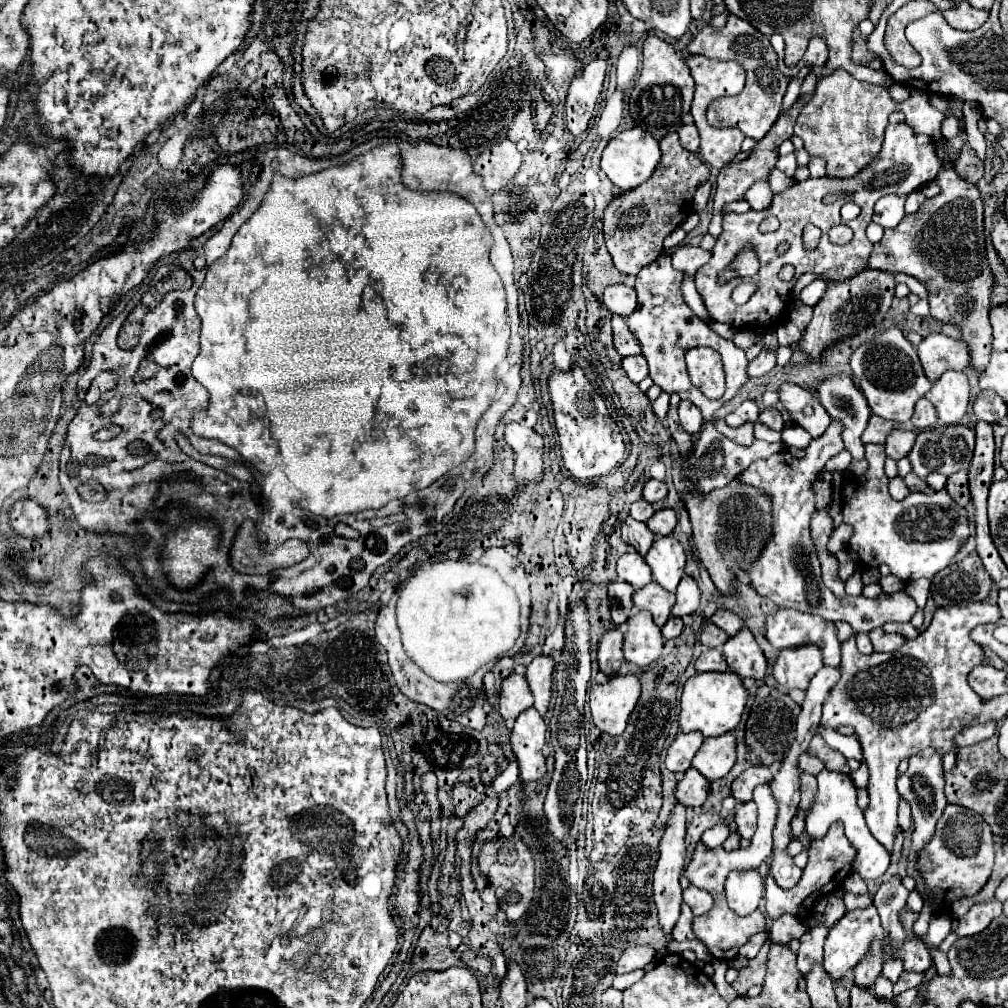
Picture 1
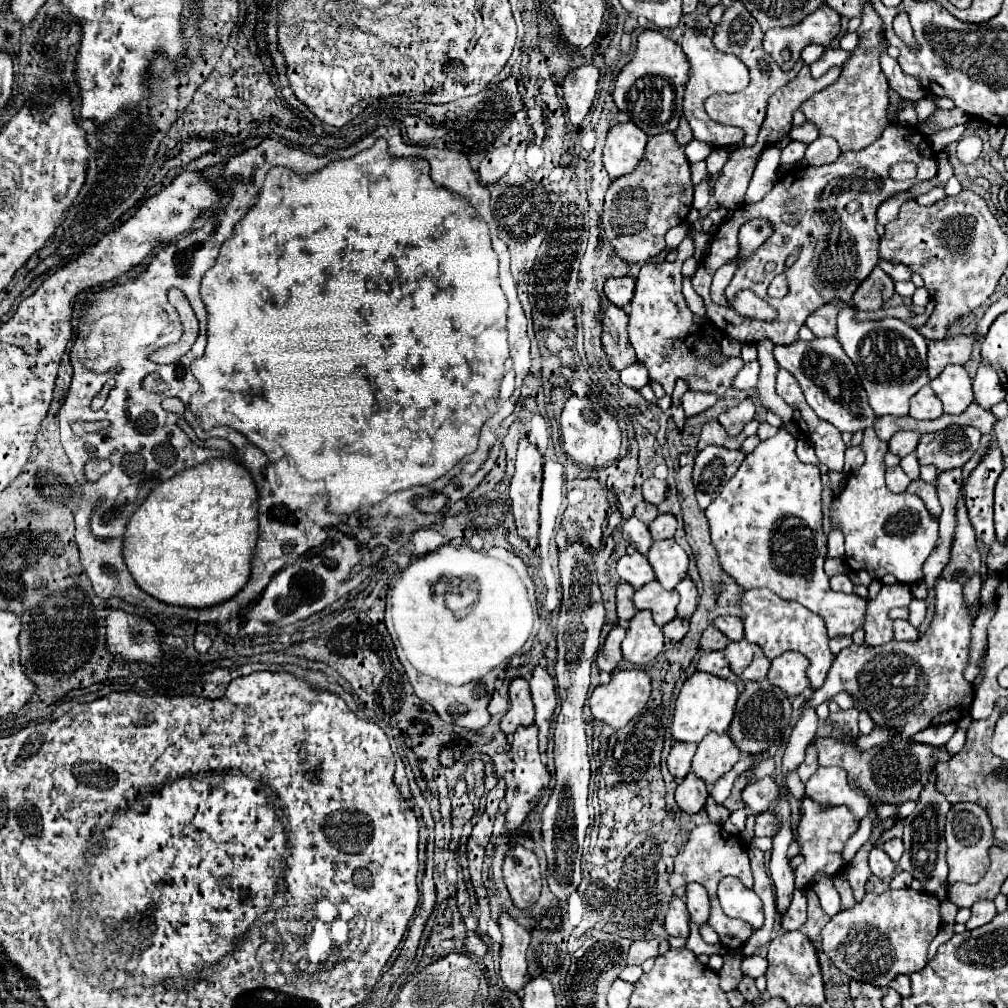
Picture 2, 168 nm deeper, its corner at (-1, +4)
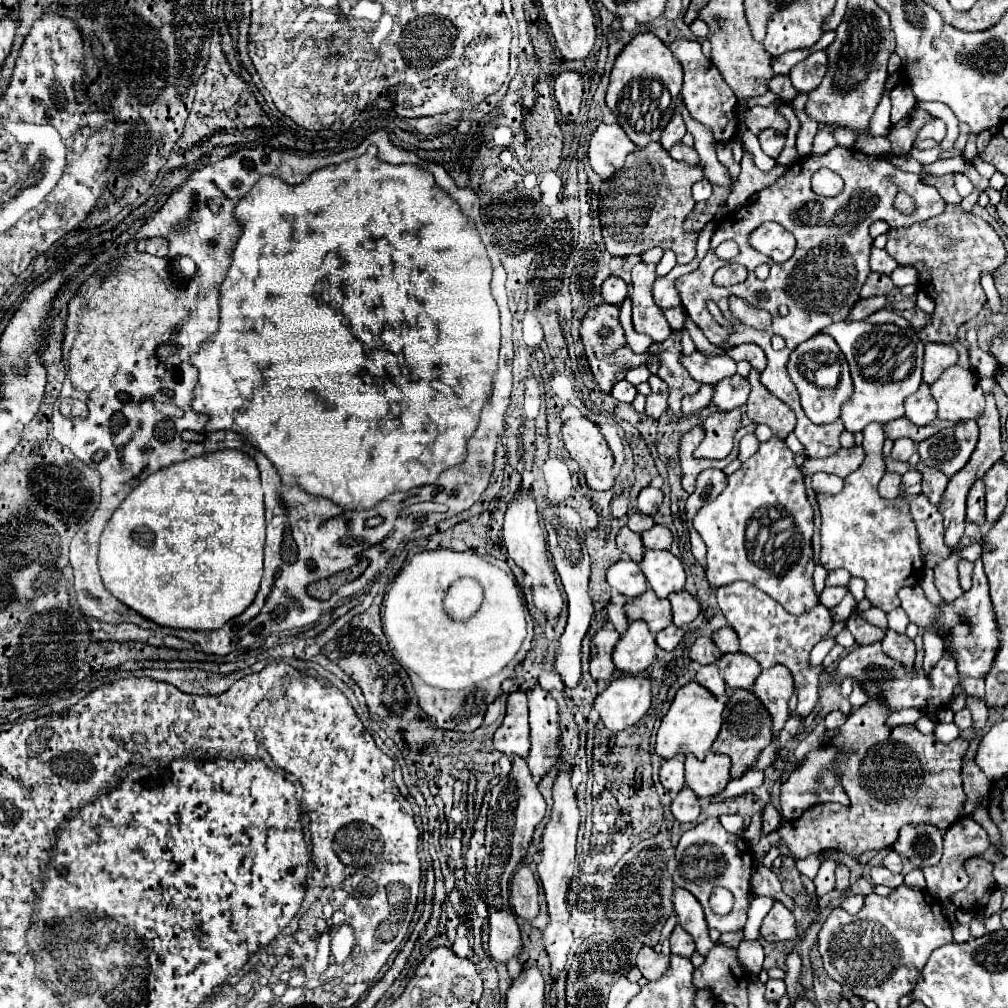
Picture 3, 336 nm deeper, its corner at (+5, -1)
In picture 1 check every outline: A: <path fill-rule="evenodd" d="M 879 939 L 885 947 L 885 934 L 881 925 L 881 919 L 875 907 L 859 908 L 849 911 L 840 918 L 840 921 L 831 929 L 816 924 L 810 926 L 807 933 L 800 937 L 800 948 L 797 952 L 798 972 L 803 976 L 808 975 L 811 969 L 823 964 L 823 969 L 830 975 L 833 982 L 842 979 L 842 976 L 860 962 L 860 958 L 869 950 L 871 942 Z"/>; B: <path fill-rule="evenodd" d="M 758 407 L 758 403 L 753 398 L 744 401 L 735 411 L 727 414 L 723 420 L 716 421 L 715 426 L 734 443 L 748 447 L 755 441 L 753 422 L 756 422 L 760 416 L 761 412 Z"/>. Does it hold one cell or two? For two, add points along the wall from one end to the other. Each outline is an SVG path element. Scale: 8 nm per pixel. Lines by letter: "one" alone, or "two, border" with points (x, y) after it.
A: two, border (829, 930), (822, 947), (823, 963)
B: two, border (723, 420), (730, 426), (737, 426), (747, 421), (752, 422)

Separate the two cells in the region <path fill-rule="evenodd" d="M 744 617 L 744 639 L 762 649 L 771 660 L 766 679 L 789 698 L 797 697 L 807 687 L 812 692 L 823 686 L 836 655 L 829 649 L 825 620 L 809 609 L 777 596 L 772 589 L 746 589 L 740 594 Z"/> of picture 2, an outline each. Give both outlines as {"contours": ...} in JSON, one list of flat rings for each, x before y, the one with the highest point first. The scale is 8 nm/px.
{"contours":[[[746,589,740,594,740,609,744,617,744,639,762,649,767,659,772,660,787,652,799,652,808,659,808,687,812,692,823,686,828,670,836,655,829,649,829,636,825,620,809,609,777,596,772,589]],[[787,651,771,660,766,679,789,698,797,697,808,687,808,659,802,653]]]}

